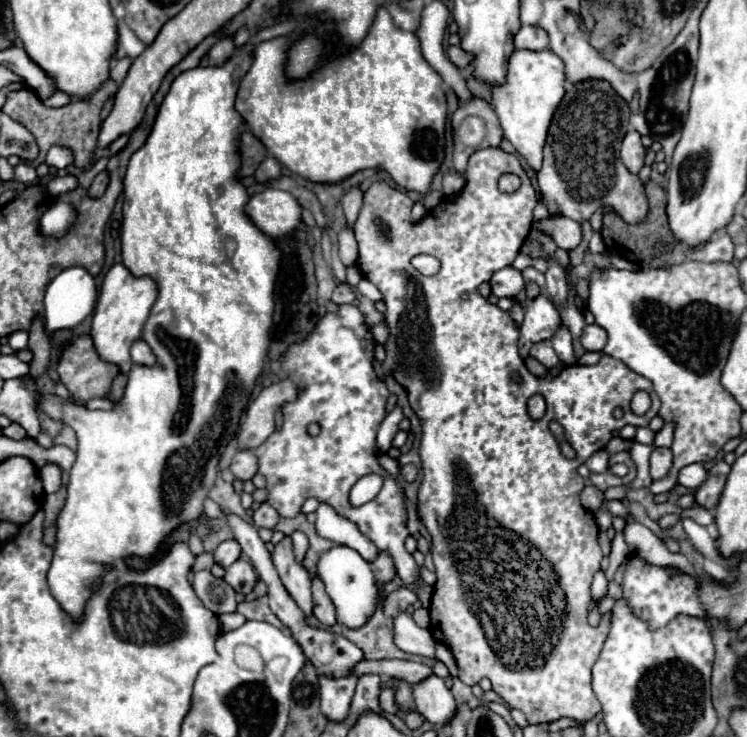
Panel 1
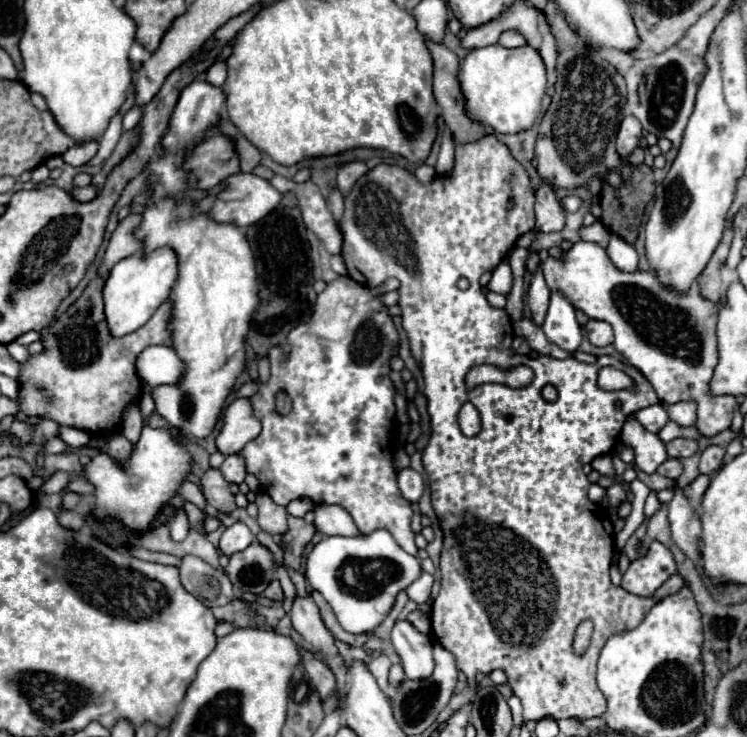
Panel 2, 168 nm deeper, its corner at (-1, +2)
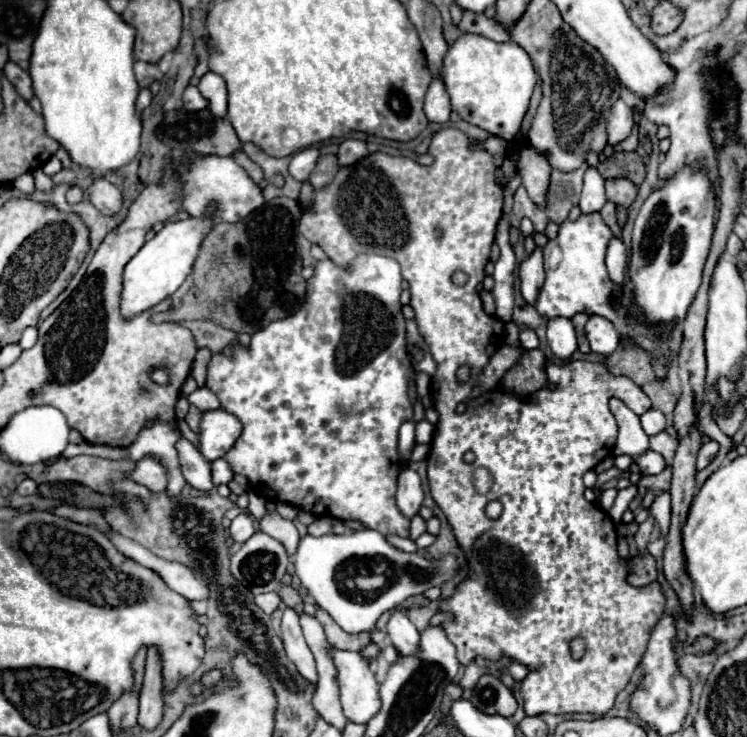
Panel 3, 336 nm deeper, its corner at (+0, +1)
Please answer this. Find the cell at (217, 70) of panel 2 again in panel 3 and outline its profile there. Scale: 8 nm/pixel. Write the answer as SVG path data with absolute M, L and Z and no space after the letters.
M208 72L200 78L198 90L208 100L208 110L216 118L226 118L226 82L220 74Z

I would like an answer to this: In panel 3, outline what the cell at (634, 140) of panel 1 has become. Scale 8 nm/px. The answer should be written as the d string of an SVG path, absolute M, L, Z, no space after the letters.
M616 100L608 114L608 126L606 126L608 144L622 142L630 134L632 126L634 126L634 118L630 106L626 106L624 100Z

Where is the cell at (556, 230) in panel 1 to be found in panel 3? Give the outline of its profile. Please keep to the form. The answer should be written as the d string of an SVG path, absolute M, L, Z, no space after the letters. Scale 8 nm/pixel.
M524 142L518 146L516 168L520 168L518 172L522 176L522 184L526 186L530 198L538 206L544 206L544 196L548 190L550 170L552 170L548 158L544 158L544 154L540 154L532 144Z

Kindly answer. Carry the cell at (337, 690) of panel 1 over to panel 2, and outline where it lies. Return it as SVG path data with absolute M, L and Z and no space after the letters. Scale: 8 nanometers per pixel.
M305 651L301 663L303 663L305 671L309 673L315 689L317 689L319 695L321 695L321 699L329 699L329 697L333 697L333 695L337 693L337 691L335 691L335 689L337 689L337 681L335 681L335 677L333 677L333 671L331 671L323 661L315 659L313 653Z

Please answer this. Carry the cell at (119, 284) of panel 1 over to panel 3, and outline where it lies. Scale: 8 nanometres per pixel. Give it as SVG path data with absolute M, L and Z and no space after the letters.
M214 202L208 204L208 210L200 218L186 216L178 220L168 220L164 228L156 232L154 238L148 240L124 268L124 290L122 290L122 302L120 302L122 316L132 318L134 314L140 314L156 306L166 296L172 296L180 288L180 284L186 280L186 276L192 272L194 260L198 258L204 238L208 236L210 228L218 222L220 218L216 218Z

